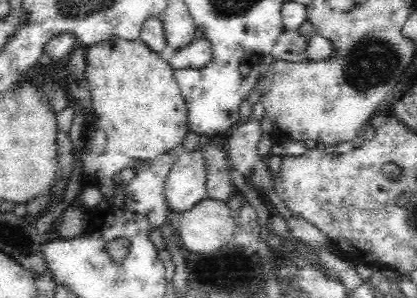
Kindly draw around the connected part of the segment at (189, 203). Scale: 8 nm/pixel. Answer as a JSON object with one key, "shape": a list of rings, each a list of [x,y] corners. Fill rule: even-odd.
{"shape":[[[203,151],[185,155],[181,153],[179,161],[173,165],[169,179],[163,189],[165,205],[171,215],[183,215],[191,211],[197,203],[207,199],[207,181],[205,181],[205,161]]]}

